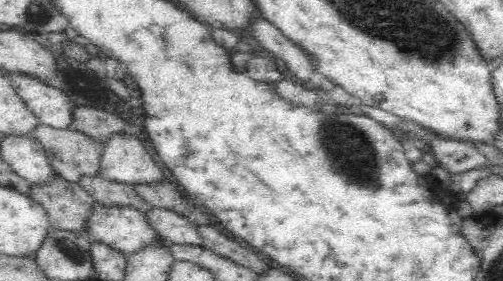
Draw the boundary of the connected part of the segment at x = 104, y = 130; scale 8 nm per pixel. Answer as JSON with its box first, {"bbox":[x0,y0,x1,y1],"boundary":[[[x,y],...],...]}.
{"bbox":[68,104,123,143],"boundary":[[[76,104],[72,109],[72,120],[68,127],[86,133],[103,143],[108,135],[121,132],[123,121],[107,113],[105,109]]]}

